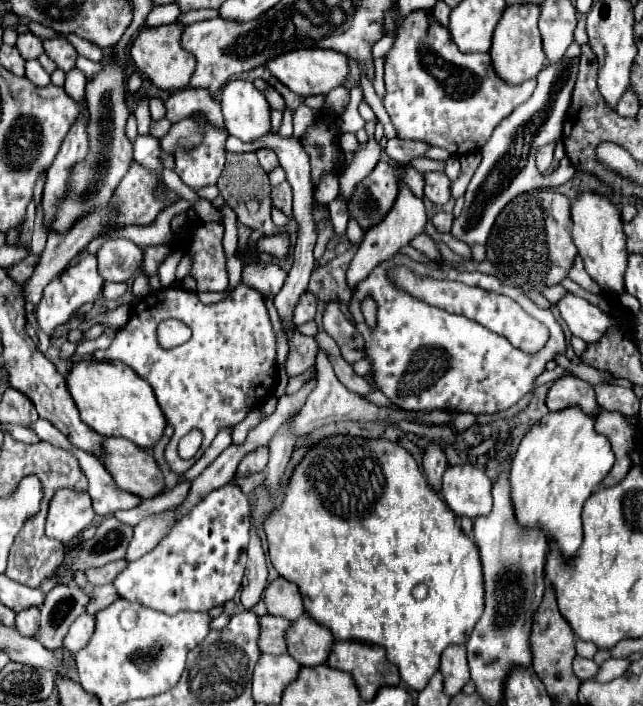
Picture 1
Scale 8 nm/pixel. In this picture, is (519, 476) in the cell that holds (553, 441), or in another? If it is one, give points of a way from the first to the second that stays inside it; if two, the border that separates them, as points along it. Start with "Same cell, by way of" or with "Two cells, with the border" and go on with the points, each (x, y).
Same cell, by way of (528, 480)

